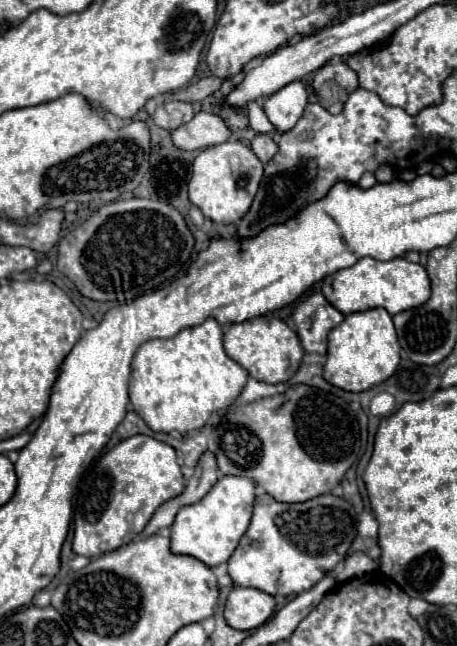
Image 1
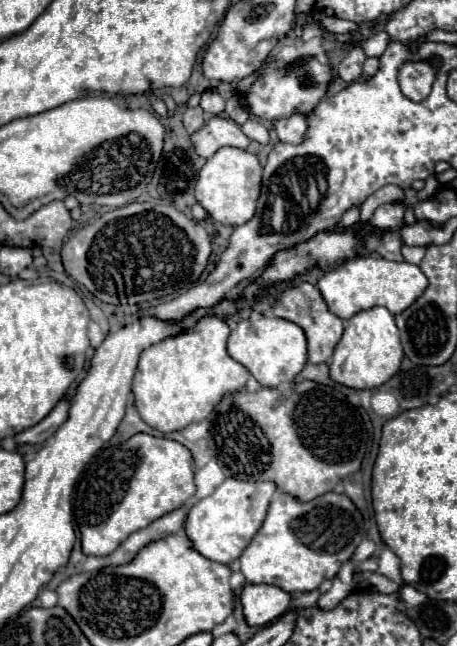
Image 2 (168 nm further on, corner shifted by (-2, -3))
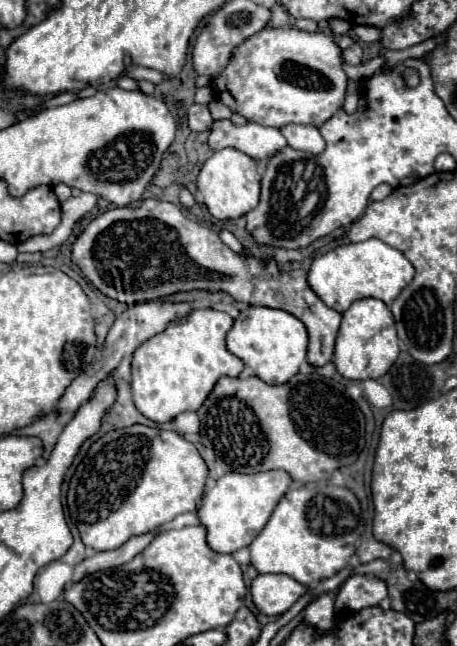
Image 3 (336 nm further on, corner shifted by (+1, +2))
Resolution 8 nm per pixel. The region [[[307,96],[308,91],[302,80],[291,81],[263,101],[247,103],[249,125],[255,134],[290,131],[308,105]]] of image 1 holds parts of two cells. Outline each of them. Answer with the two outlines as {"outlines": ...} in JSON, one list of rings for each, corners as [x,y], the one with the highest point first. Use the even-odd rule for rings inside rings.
{"outlines":[[[[302,80],[291,81],[261,101],[263,111],[276,131],[285,133],[295,127],[308,105],[308,91]]],[[[252,101],[247,103],[246,109],[249,125],[251,125],[255,134],[270,134],[276,130],[275,126],[269,121],[267,114],[264,113],[261,102]]]]}

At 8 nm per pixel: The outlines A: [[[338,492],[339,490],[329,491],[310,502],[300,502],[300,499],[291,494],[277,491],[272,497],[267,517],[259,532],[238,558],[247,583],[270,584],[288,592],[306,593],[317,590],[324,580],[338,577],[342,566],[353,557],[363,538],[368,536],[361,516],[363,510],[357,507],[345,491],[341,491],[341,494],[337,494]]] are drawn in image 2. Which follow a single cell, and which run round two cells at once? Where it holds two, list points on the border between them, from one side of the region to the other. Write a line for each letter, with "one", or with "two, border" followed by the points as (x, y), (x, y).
A: one

